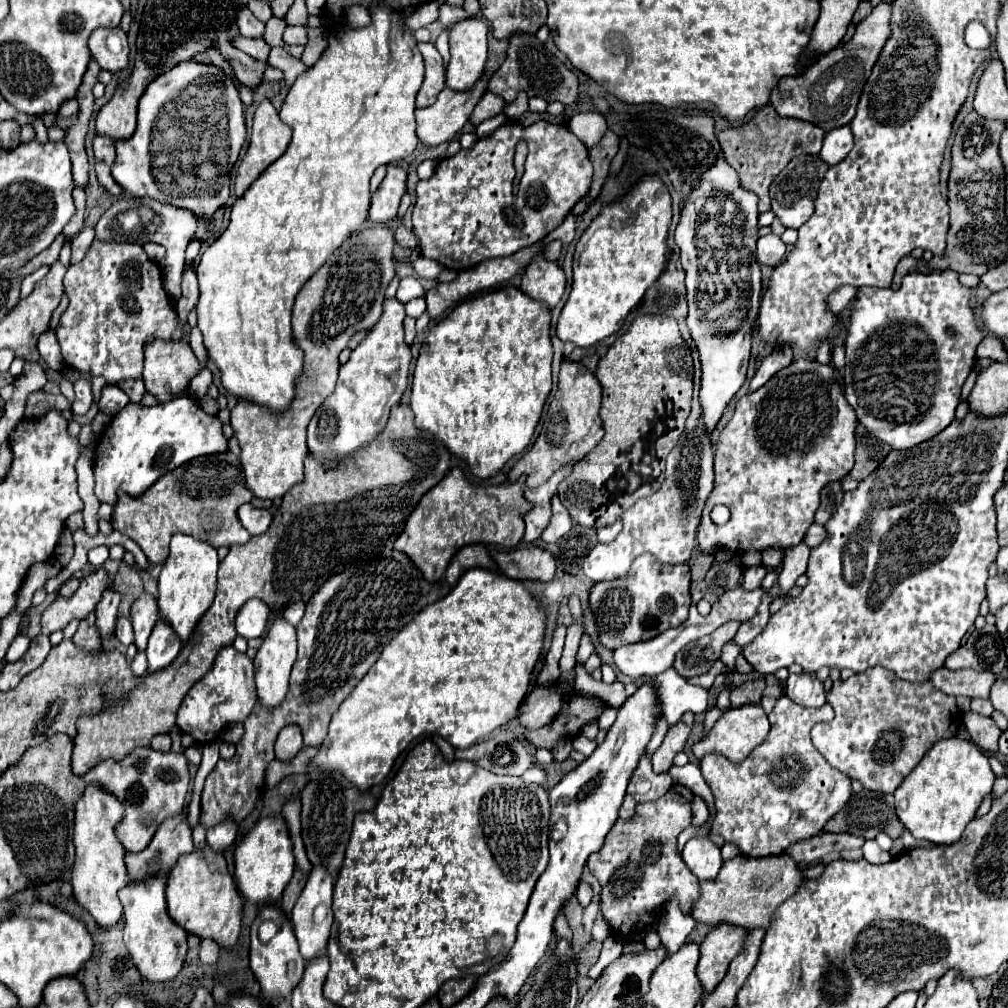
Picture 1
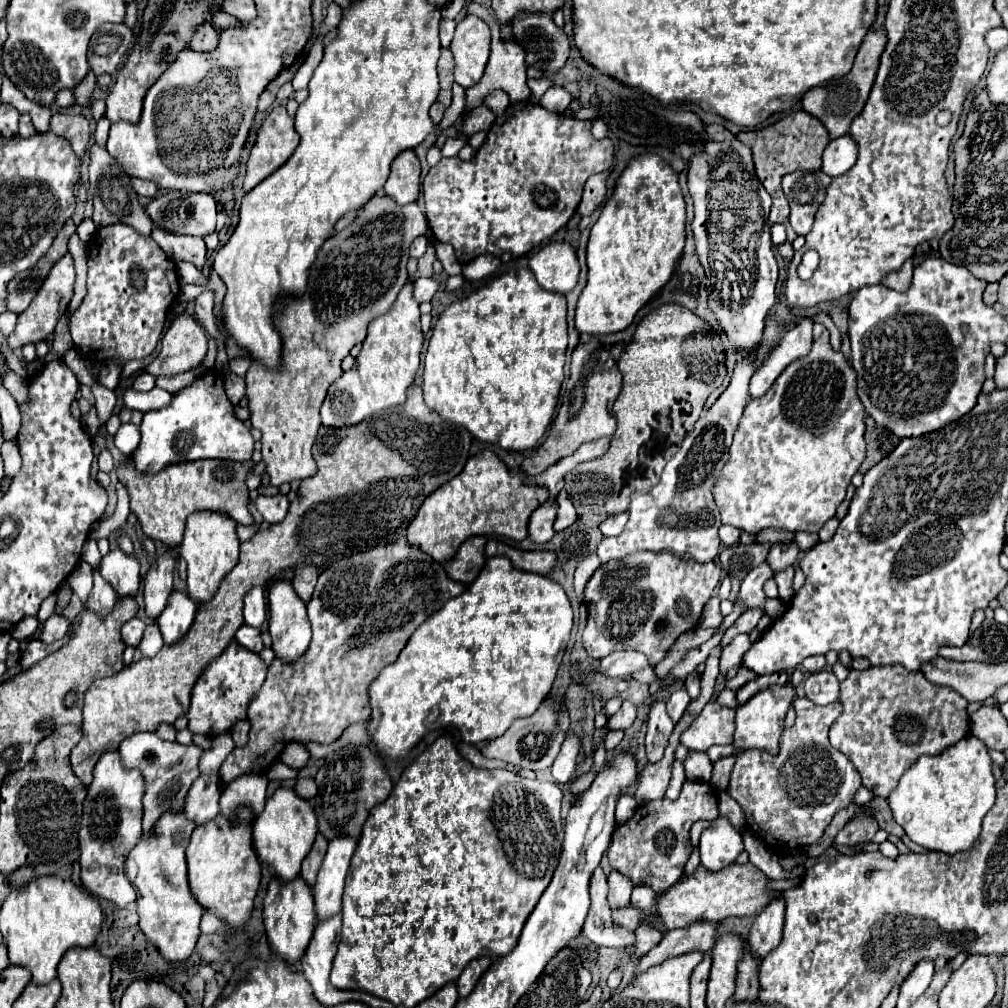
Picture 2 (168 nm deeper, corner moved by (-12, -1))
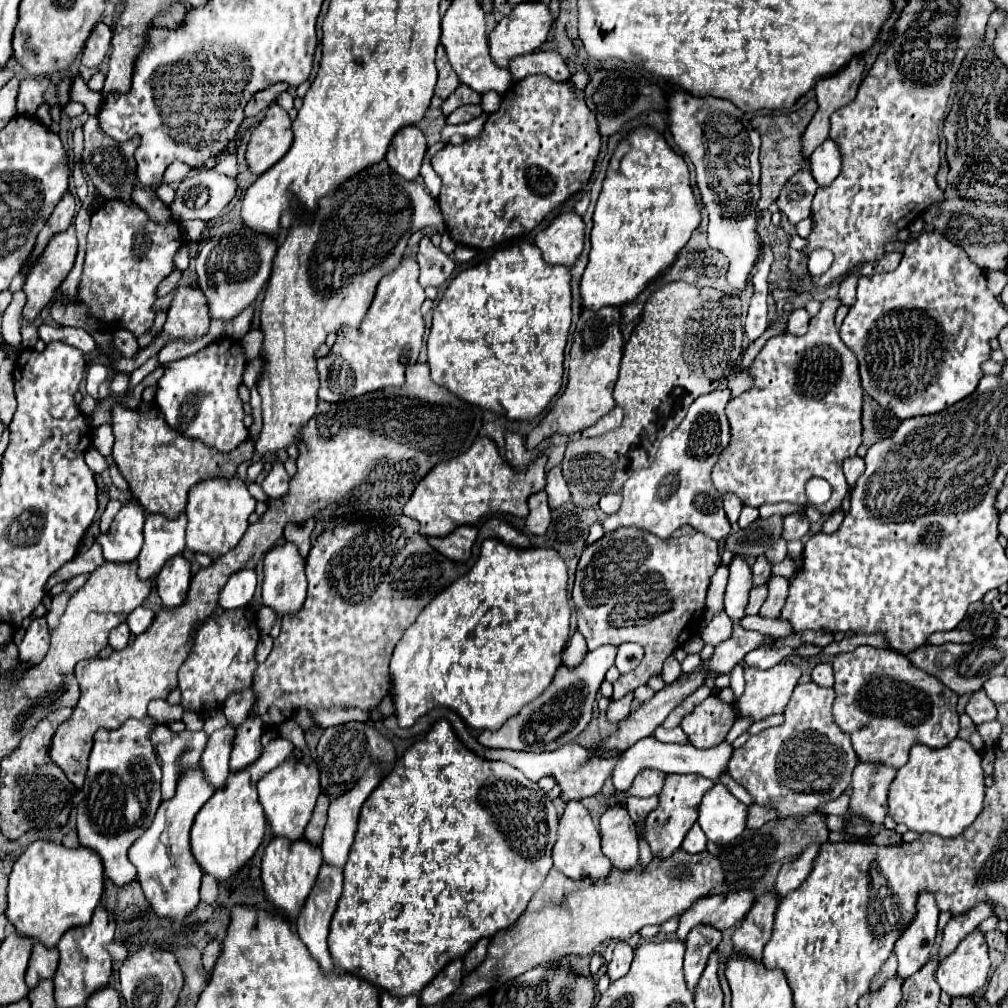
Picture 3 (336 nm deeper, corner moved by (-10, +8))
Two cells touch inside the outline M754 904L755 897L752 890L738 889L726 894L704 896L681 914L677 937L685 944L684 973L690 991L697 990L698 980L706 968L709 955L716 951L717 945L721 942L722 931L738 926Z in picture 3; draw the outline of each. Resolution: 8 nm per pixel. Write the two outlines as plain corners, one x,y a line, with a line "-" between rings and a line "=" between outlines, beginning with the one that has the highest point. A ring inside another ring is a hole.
750,889
704,896
681,914
677,937
684,942
690,930
700,924
713,925
720,931
735,928
746,918
754,904
754,893
=
695,925
690,930
690,934
684,941
684,973
690,991
695,992
697,990
697,983
704,972
704,968
706,968
708,957
716,951
721,939
722,931
713,925

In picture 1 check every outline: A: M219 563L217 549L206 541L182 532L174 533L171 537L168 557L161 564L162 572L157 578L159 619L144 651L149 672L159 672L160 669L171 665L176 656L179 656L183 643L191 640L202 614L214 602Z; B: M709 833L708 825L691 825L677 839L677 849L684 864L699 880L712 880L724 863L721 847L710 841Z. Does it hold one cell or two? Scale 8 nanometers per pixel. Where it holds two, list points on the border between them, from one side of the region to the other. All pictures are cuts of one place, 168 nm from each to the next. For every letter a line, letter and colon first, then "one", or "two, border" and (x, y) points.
A: two, border (159, 618), (172, 629), (182, 643)
B: two, border (707, 836), (704, 834), (691, 837), (684, 844), (682, 854)

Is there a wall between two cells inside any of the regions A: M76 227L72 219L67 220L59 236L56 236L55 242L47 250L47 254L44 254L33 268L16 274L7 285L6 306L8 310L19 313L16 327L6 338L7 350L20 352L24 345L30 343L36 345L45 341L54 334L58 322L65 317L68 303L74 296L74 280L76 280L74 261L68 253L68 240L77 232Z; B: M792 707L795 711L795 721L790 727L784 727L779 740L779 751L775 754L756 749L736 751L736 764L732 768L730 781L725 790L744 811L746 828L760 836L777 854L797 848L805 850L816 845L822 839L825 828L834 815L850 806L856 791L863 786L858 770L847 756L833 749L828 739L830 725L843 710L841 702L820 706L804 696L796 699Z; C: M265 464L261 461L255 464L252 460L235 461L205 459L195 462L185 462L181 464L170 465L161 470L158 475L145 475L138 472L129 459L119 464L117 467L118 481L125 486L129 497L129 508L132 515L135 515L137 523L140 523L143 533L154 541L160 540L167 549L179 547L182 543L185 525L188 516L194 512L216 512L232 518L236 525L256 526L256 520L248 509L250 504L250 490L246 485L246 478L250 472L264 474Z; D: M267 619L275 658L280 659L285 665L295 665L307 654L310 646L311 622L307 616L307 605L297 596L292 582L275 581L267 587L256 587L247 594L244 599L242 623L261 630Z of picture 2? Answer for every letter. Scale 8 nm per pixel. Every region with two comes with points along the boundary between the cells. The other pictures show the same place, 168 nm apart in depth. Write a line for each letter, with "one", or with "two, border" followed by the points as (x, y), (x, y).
A: two, border (67, 253), (49, 270), (35, 296), (19, 313)
B: one
C: one
D: two, border (267, 587), (267, 603), (268, 618)

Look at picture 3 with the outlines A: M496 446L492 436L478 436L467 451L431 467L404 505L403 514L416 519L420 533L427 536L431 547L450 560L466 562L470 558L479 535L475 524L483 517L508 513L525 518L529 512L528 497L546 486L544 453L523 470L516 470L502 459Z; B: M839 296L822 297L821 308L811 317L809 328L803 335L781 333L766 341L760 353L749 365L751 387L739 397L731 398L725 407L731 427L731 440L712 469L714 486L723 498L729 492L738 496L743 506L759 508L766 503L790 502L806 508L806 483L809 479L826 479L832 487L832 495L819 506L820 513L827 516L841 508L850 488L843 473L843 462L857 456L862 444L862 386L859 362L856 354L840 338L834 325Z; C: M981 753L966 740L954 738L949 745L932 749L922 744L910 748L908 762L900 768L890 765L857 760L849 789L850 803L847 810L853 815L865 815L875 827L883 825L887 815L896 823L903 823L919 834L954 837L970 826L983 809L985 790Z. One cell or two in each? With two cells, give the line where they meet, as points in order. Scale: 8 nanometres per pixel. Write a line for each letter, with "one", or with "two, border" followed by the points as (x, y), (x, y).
A: two, border (474, 526), (471, 524), (461, 524), (452, 532), (443, 536), (427, 537)
B: one
C: two, border (897, 768), (887, 791), (887, 814)

